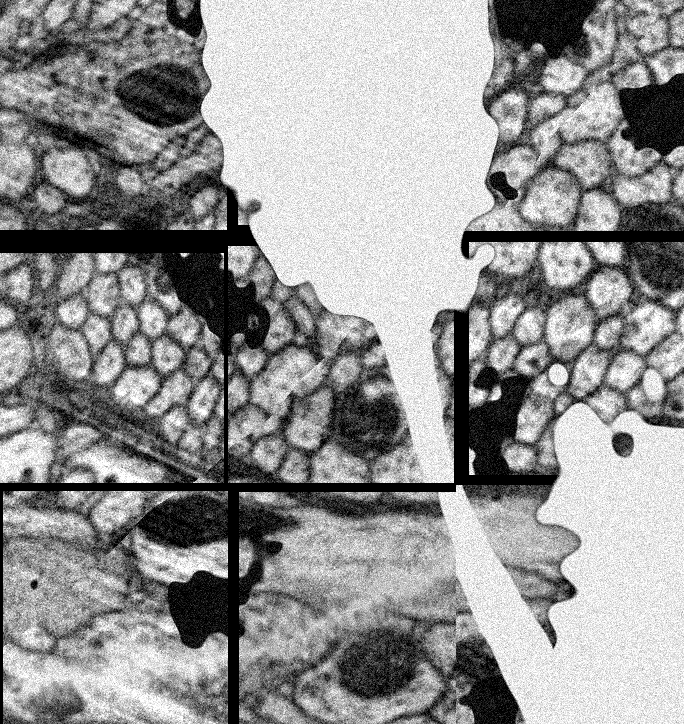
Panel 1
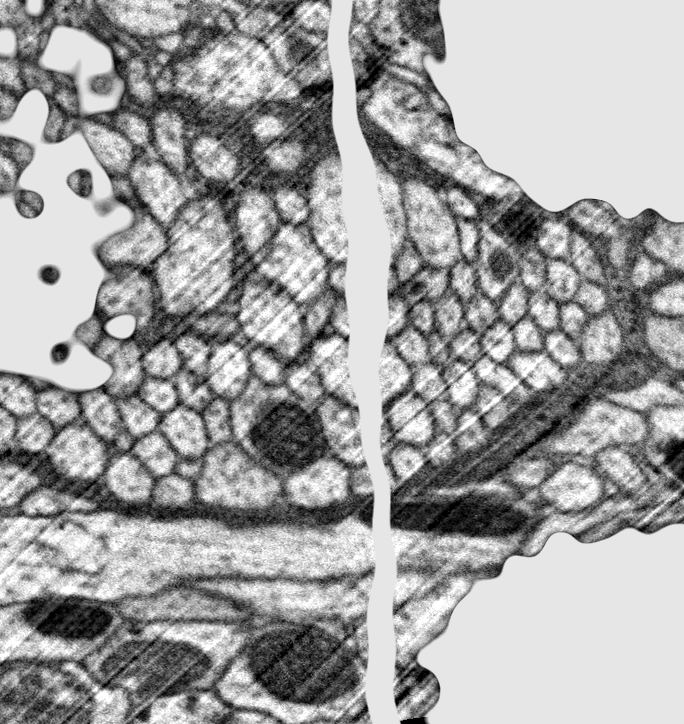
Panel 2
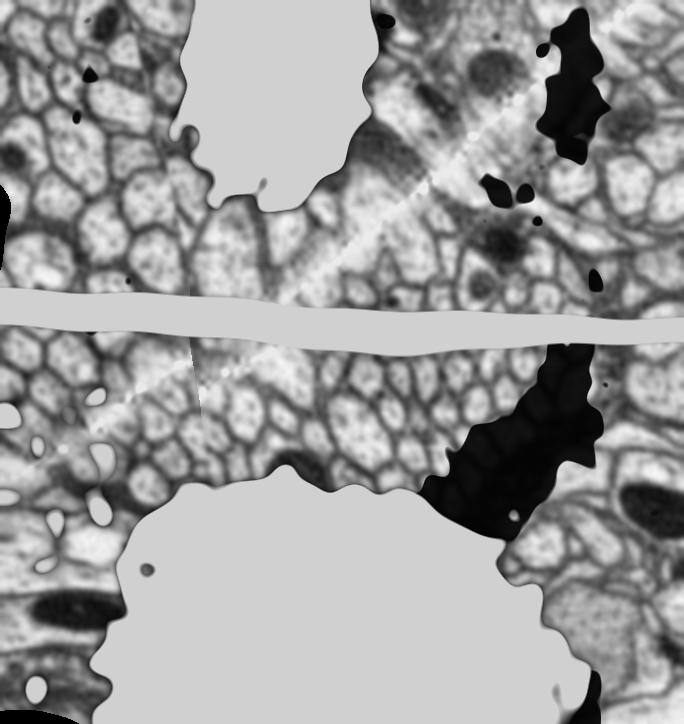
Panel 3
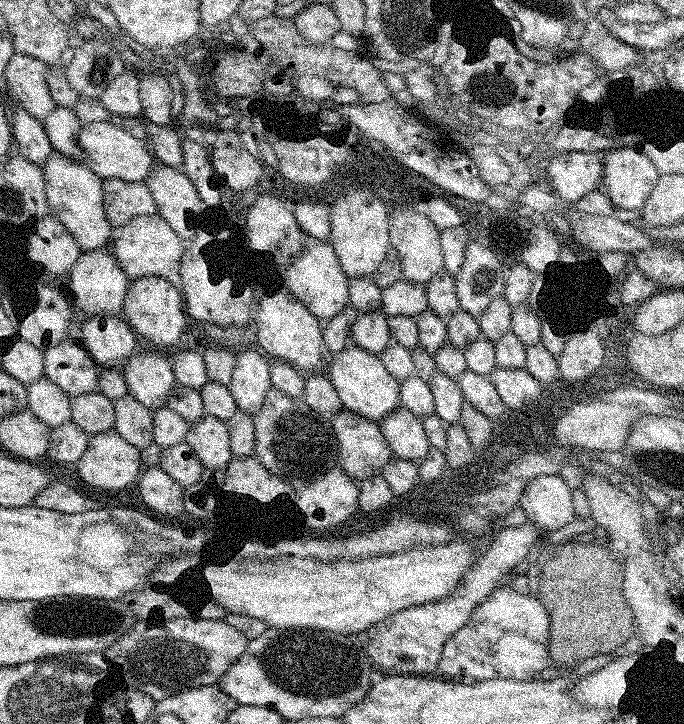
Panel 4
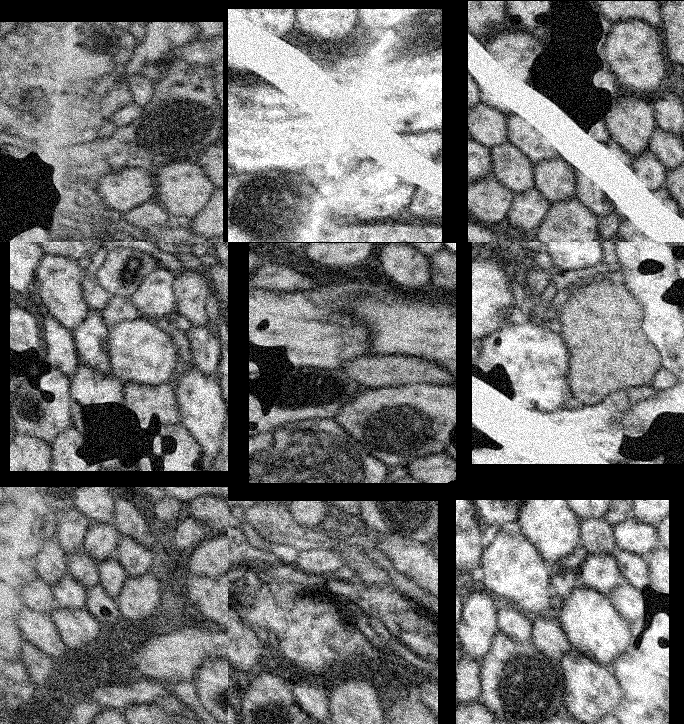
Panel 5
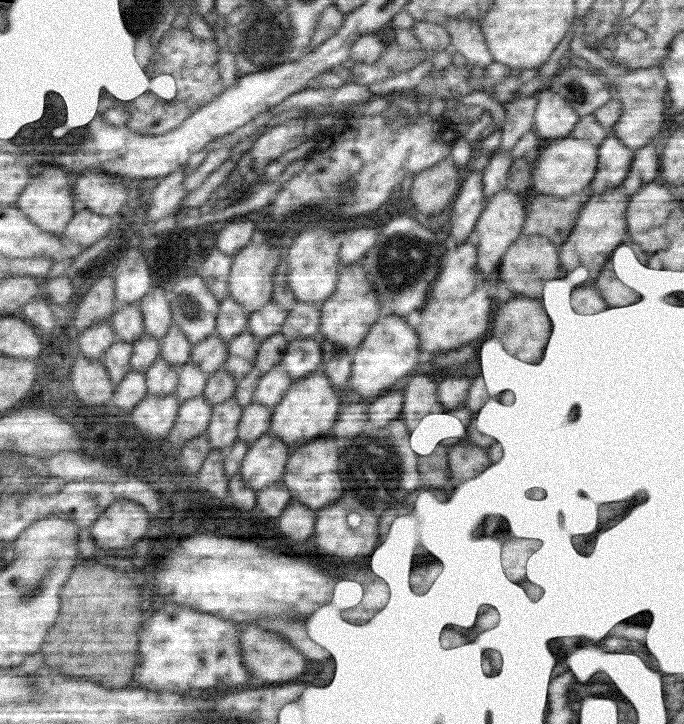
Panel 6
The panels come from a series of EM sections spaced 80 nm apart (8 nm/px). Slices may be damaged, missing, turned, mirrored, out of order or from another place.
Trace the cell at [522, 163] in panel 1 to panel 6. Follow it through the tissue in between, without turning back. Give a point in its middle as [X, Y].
[503, 217]

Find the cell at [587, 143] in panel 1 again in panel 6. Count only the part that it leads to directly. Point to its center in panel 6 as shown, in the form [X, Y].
[554, 218]

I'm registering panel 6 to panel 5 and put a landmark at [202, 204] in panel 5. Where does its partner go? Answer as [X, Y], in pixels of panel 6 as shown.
[30, 212]

